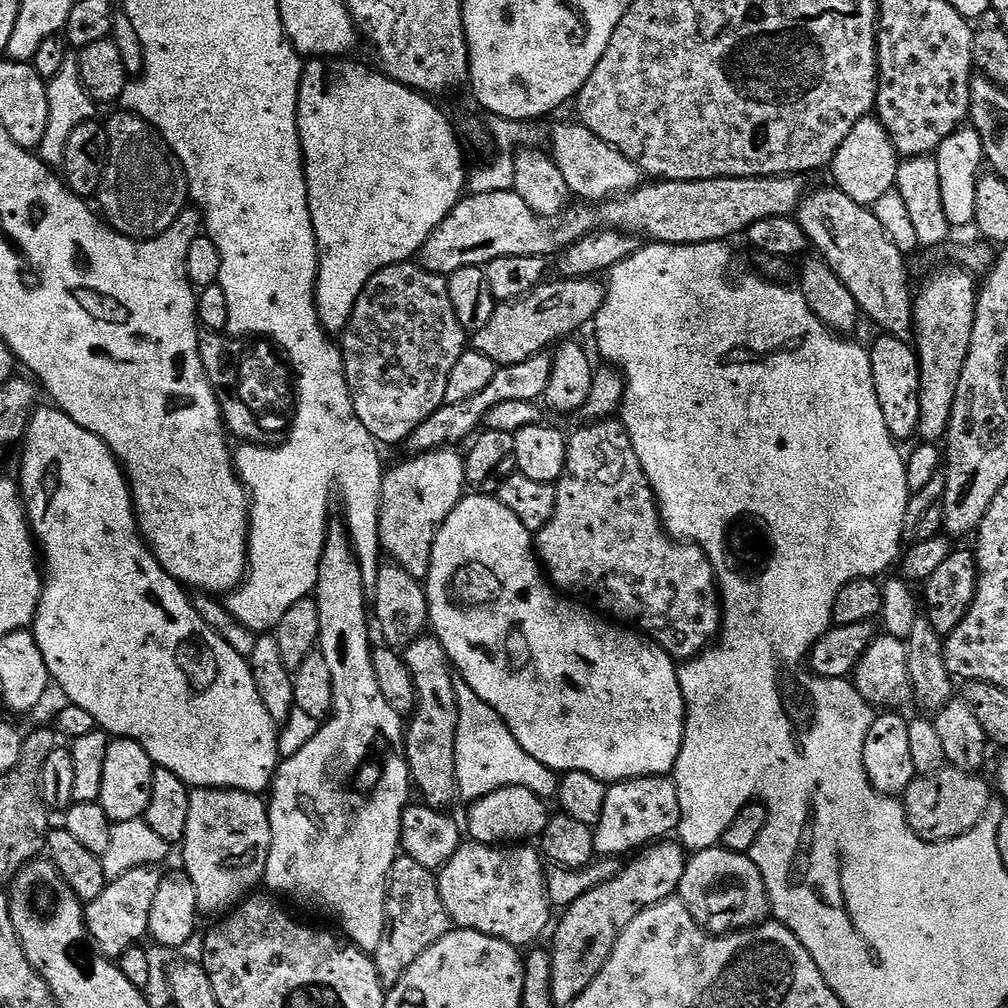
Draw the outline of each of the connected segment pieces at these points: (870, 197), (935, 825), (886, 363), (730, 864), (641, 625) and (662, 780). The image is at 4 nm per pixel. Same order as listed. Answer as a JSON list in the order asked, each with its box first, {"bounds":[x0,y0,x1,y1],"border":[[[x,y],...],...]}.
[{"bounds":[830,114,902,208],"border":[[[869,114],[854,125],[854,130],[846,134],[846,142],[838,146],[830,165],[832,171],[831,183],[839,188],[846,198],[858,202],[858,206],[872,208],[885,194],[890,194],[896,186],[898,170],[902,157],[892,144],[886,126]]]},{"bounds":[902,766,994,844],"border":[[[945,766],[929,776],[917,776],[902,797],[910,830],[914,830],[918,838],[935,844],[953,840],[974,830],[974,826],[978,826],[980,819],[994,804],[993,789],[989,781],[987,784],[982,777],[975,772],[963,772],[951,766]]]},{"bounds":[870,334,920,442],"border":[[[887,334],[877,335],[877,340],[870,344],[870,370],[874,374],[874,394],[878,394],[878,406],[882,406],[882,419],[886,422],[886,430],[890,430],[893,440],[903,442],[911,436],[915,437],[920,430],[920,359],[916,356],[915,347],[907,339]]]},{"bounds":[679,846,772,936],"border":[[[722,846],[707,848],[689,859],[682,874],[679,899],[698,922],[698,926],[713,936],[727,936],[729,932],[754,928],[765,923],[772,911],[766,882],[754,866],[751,855],[731,852]]]},{"bounds":[534,418,722,662],"border":[[[609,418],[588,422],[583,426],[585,428],[578,429],[568,440],[566,466],[564,467],[564,472],[560,475],[560,479],[555,483],[556,509],[554,510],[554,518],[550,518],[550,522],[546,526],[542,526],[540,532],[535,533],[534,548],[538,553],[538,559],[549,581],[561,593],[567,594],[572,598],[579,598],[601,613],[609,612],[609,614],[604,614],[611,617],[613,621],[619,622],[624,626],[631,626],[635,631],[647,636],[659,648],[669,652],[673,660],[677,662],[693,660],[695,656],[700,655],[705,648],[709,647],[722,631],[722,601],[716,583],[714,566],[710,562],[708,555],[697,544],[690,544],[679,538],[673,538],[664,531],[664,521],[660,519],[660,506],[656,503],[656,495],[642,470],[642,462],[638,462],[638,454],[634,454],[634,446],[630,442],[628,427],[625,426],[623,420]]]},{"bounds":[594,776,680,858],"border":[[[643,776],[613,783],[607,789],[601,818],[594,827],[596,856],[600,858],[627,857],[653,842],[660,842],[671,837],[668,835],[671,832],[673,835],[679,826],[680,807],[675,779],[668,776]]]}]

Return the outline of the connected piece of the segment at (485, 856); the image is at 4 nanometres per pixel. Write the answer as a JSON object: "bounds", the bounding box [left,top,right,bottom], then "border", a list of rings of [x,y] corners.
{"bounds":[438,842,554,945],"border":[[[475,842],[461,843],[460,849],[454,854],[454,858],[450,858],[450,862],[446,862],[446,866],[440,869],[438,873],[442,906],[446,906],[452,923],[457,929],[469,928],[475,932],[505,940],[507,944],[535,945],[539,941],[536,939],[544,931],[547,933],[553,923],[554,909],[548,903],[548,891],[544,881],[545,871],[545,861],[535,847],[493,846]]]}

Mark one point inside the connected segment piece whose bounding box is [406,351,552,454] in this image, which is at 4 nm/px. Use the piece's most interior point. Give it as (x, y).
(450, 425)

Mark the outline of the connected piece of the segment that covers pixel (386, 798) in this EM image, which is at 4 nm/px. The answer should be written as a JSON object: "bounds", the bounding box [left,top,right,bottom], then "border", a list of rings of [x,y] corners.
{"bounds":[262,522,410,954],"border":[[[332,522],[328,525],[314,599],[320,615],[318,650],[322,658],[326,658],[330,675],[334,678],[333,713],[321,723],[318,734],[314,734],[307,746],[302,746],[298,754],[277,767],[272,778],[272,800],[267,801],[272,845],[266,858],[262,884],[269,888],[269,893],[300,895],[306,907],[329,916],[341,928],[339,931],[357,948],[374,954],[384,933],[388,875],[400,852],[402,814],[410,803],[410,777],[408,760],[404,757],[406,724],[401,713],[396,712],[394,706],[386,702],[386,698],[382,698],[378,678],[374,676],[374,641],[368,633],[370,600],[364,594],[356,549],[343,523]]]}

